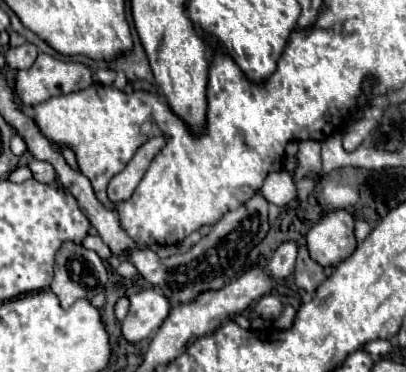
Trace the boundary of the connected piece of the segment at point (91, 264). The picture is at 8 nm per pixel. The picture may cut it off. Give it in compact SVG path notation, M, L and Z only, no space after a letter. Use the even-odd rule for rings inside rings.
M64 242L60 246L60 250L56 252L54 280L50 284L50 290L60 298L60 304L64 308L72 306L78 298L90 300L100 292L102 286L106 286L106 282L108 282L108 268L94 250L86 250L82 244L74 244L74 242Z

